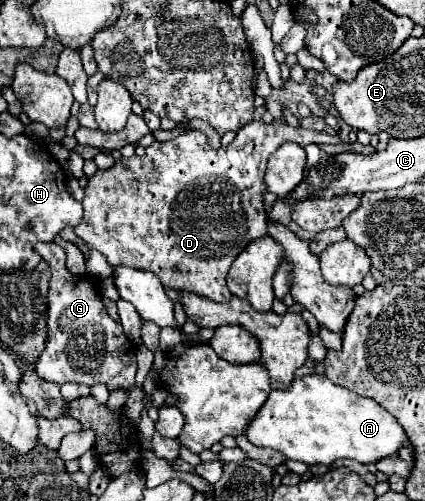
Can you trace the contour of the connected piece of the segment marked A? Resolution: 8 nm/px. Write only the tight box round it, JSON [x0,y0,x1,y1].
[246,375,408,465]

